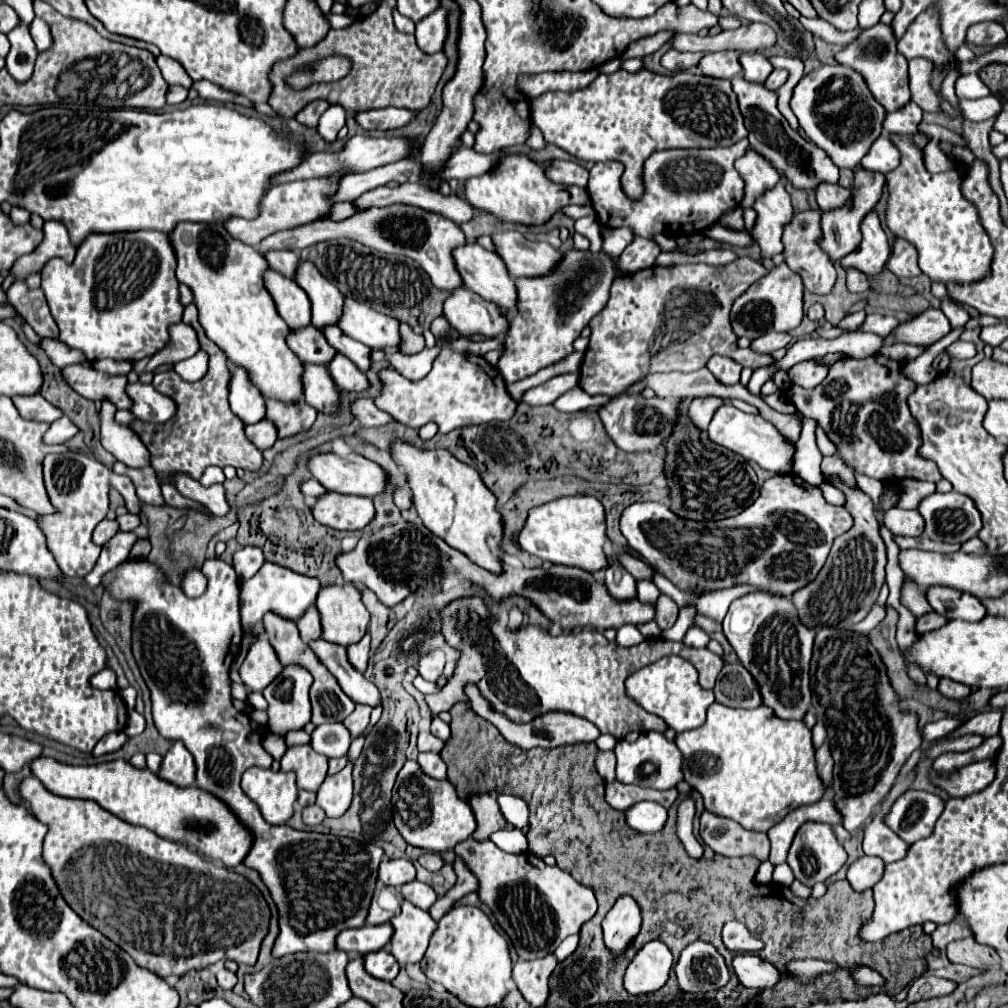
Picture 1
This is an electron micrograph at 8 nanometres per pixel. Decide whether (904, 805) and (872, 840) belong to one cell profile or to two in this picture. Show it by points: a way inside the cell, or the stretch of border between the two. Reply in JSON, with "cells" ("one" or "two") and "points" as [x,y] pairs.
{"cells":"two","points":[[898,797],[891,806],[890,811],[888,811],[888,816],[884,817],[884,821],[893,829],[893,832],[896,832],[910,845]]}

